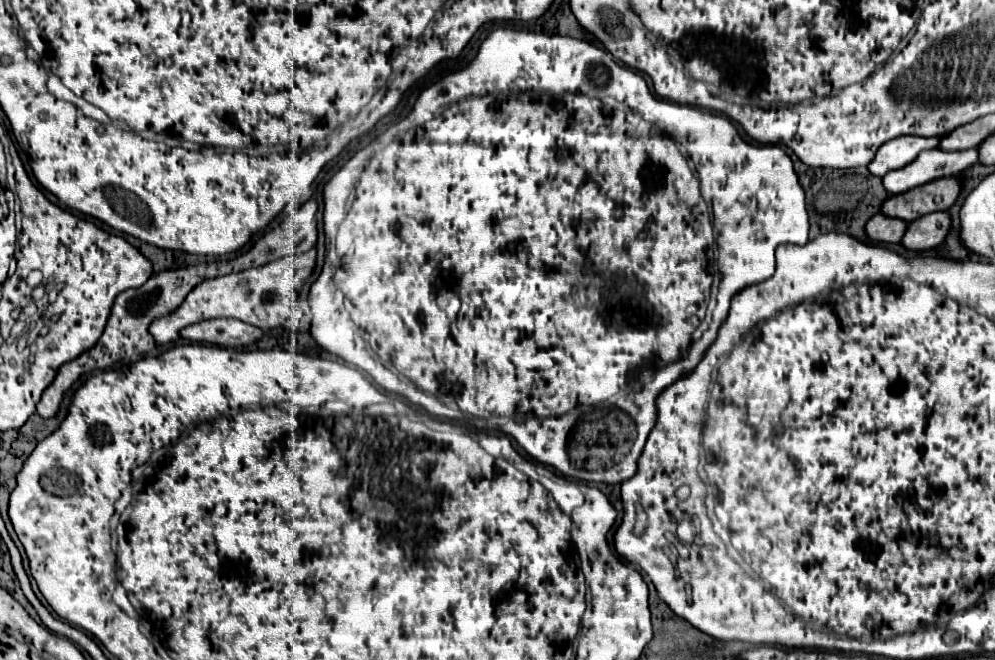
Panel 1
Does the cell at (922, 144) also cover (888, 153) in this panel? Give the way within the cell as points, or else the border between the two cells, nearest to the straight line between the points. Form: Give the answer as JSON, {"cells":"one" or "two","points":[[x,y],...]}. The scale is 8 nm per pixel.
{"cells":"one","points":[[905,151]]}

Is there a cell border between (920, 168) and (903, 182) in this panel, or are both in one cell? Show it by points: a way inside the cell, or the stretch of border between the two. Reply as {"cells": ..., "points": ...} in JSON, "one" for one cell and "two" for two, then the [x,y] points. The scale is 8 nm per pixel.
{"cells":"one","points":[[912,177]]}

